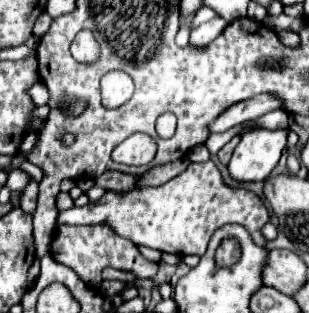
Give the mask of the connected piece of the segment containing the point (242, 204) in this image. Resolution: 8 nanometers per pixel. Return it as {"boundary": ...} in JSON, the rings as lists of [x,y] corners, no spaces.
{"boundary":[[[212,160],[204,164],[188,164],[188,168],[158,188],[132,188],[128,192],[106,192],[96,204],[64,210],[58,224],[94,226],[106,224],[118,236],[160,252],[196,254],[206,252],[212,234],[226,224],[242,224],[250,232],[254,244],[264,246],[266,240],[260,228],[268,222],[268,210],[262,200],[244,188],[232,190],[222,182],[222,176]]]}

